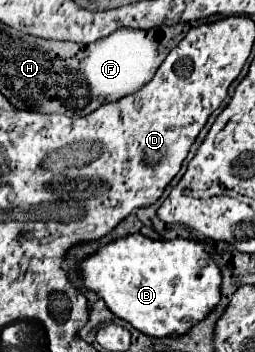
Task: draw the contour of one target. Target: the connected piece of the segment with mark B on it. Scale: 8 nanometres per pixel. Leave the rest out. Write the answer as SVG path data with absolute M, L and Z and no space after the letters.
M129 234L81 260L81 280L121 320L147 336L179 336L209 314L219 302L221 272L209 254L193 240L153 240Z

